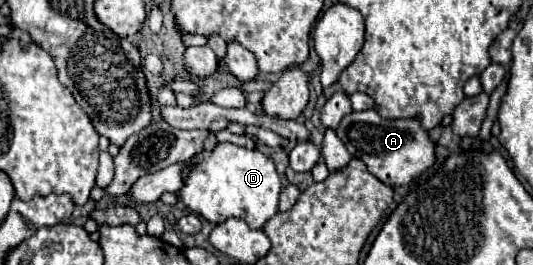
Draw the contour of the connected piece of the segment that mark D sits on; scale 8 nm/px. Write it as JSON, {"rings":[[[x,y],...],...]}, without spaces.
{"rings":[[[218,143],[212,151],[200,151],[190,157],[182,169],[184,185],[178,191],[182,203],[212,225],[220,225],[228,217],[244,219],[252,229],[262,229],[264,223],[278,213],[278,195],[282,191],[274,161],[258,149],[244,149],[232,143]]]}

